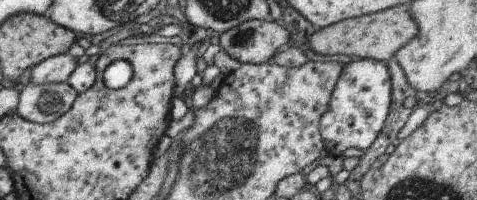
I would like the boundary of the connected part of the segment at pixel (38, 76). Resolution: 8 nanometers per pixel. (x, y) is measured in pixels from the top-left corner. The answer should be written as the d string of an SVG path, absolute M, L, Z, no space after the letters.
M56 55L31 66L29 83L42 85L46 83L67 82L68 75L75 69L76 59L69 55Z

